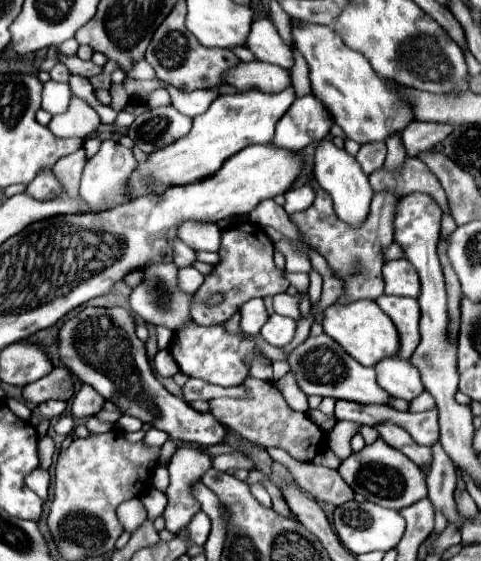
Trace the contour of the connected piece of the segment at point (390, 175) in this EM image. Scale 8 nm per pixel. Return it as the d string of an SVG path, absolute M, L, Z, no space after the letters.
M406 159L400 171L384 171L378 169L370 175L370 185L376 193L390 191L398 199L412 195L412 193L426 193L430 195L444 213L450 213L446 193L432 171L420 159Z

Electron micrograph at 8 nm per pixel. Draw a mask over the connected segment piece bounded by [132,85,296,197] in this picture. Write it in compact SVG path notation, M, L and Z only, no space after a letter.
M286 87L284 91L280 93L262 93L262 91L242 91L242 93L234 93L234 95L218 95L210 107L198 115L194 119L194 125L192 125L192 131L184 137L184 139L178 139L176 143L164 147L164 151L154 151L152 155L148 155L148 161L146 163L138 163L136 167L136 175L132 175L132 191L136 191L136 195L140 197L140 181L138 177L148 171L148 179L160 179L162 183L172 183L172 185L186 185L186 183L192 183L192 181L198 181L198 179L204 179L208 175L214 175L228 157L236 155L238 151L242 151L244 147L250 147L250 145L258 145L258 143L272 143L274 139L274 127L276 123L280 121L280 117L290 109L290 105L294 103L296 99L296 93L294 93L294 87Z

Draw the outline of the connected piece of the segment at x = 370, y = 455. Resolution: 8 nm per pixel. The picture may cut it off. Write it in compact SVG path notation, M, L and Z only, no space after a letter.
M382 439L346 457L338 471L354 493L388 509L404 509L426 497L426 479L420 467L416 467L416 463L412 463L404 453L388 447Z

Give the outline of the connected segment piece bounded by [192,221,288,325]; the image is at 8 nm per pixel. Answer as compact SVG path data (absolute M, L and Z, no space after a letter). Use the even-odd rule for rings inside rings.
M242 221L240 225L232 227L232 229L226 229L222 231L222 243L220 243L220 249L218 249L218 255L220 255L220 261L214 265L212 273L206 275L202 287L196 291L194 299L196 303L192 305L192 319L198 323L198 325L222 325L226 323L246 301L254 299L254 297L274 297L278 293L286 293L288 289L288 281L284 279L284 271L280 271L276 265L274 265L274 245L272 241L268 239L268 235L264 233L262 227L256 227L254 223L250 221ZM212 293L224 293L224 301L216 307L208 307L204 305L204 301L212 295Z

